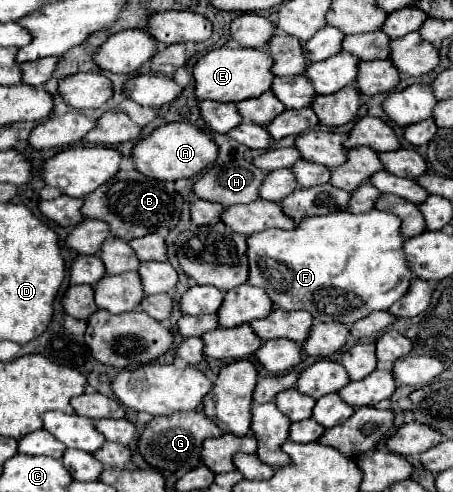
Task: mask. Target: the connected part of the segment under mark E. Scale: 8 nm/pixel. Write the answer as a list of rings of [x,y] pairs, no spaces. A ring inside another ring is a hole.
[[[227,46],[219,50],[211,50],[205,54],[193,68],[195,76],[195,92],[199,100],[219,100],[219,102],[241,102],[247,98],[261,96],[271,90],[271,80],[275,74],[271,72],[273,58],[267,50],[259,48],[243,48],[243,46]]]

